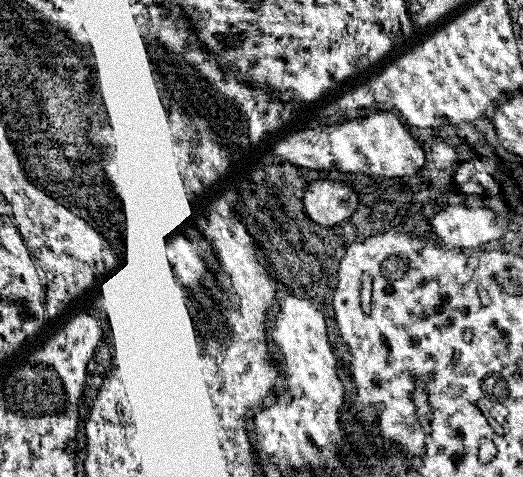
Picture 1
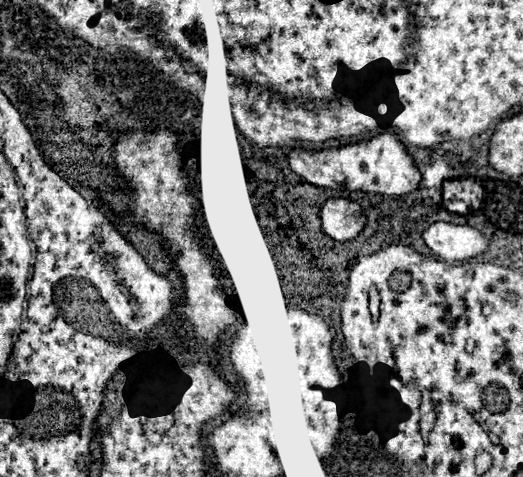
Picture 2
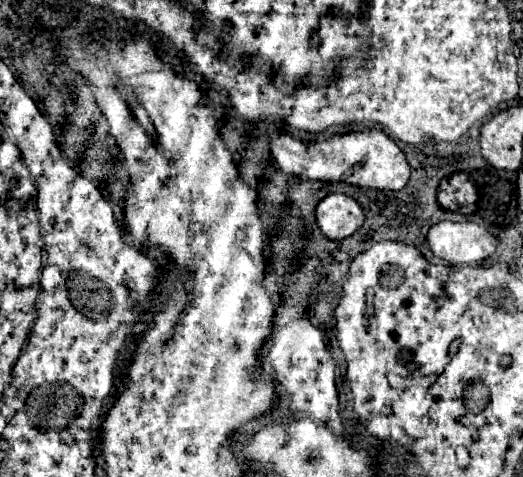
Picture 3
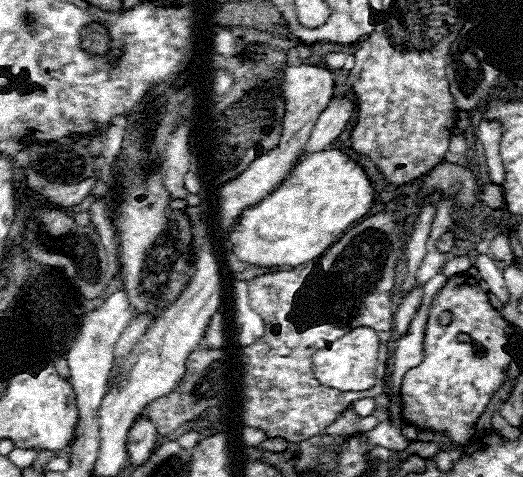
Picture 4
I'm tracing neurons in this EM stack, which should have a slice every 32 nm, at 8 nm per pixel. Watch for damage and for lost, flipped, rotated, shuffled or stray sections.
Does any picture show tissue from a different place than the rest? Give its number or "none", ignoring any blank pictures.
4

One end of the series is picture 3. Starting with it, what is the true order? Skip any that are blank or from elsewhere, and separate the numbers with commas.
3, 1, 2

